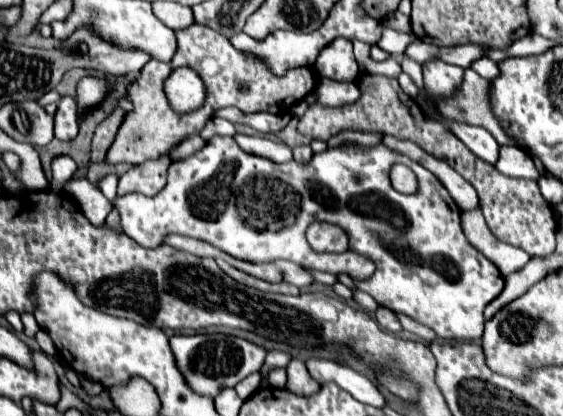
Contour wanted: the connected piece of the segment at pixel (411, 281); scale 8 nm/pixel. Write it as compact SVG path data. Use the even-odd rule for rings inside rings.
M214 136L206 142L206 146L194 156L176 160L168 168L168 184L156 196L144 194L126 194L114 200L114 206L120 214L122 230L140 242L146 248L156 248L164 242L168 234L182 234L190 238L204 240L226 254L246 260L246 262L274 262L274 260L290 260L302 268L330 272L330 274L346 274L354 280L362 280L360 288L370 294L380 306L390 308L392 312L406 314L420 324L430 326L438 338L454 340L476 340L482 338L484 330L484 308L492 302L504 288L504 278L500 270L482 256L462 234L460 228L460 210L454 204L448 190L438 182L436 176L430 174L424 166L418 164L418 182L420 190L414 196L400 194L390 184L390 168L398 162L410 160L404 154L398 154L384 144L378 146L360 146L360 144L342 144L336 148L328 148L320 154L314 154L310 162L302 164L296 160L276 164L268 158L260 158L244 152L232 136ZM324 218L324 222L348 222L344 230L348 230L348 238L352 242L352 250L346 254L318 254L310 248L306 240L306 228L310 222ZM400 230L420 230L420 242L416 244L416 232L400 232Z

